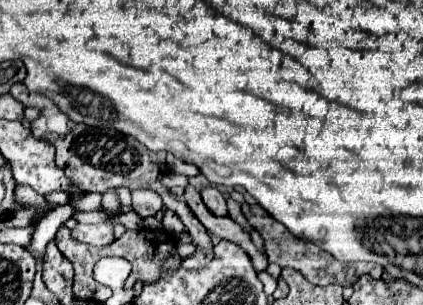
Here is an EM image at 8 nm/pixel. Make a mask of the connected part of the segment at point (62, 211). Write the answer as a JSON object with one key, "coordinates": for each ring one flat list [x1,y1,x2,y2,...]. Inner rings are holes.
{"coordinates":[[70,204,66,206,56,206,54,210,50,210,34,228,34,236,32,236,32,248,40,254,40,260,42,260,42,254,44,254,44,248,50,240,54,240,58,228,74,214,74,208]]}

